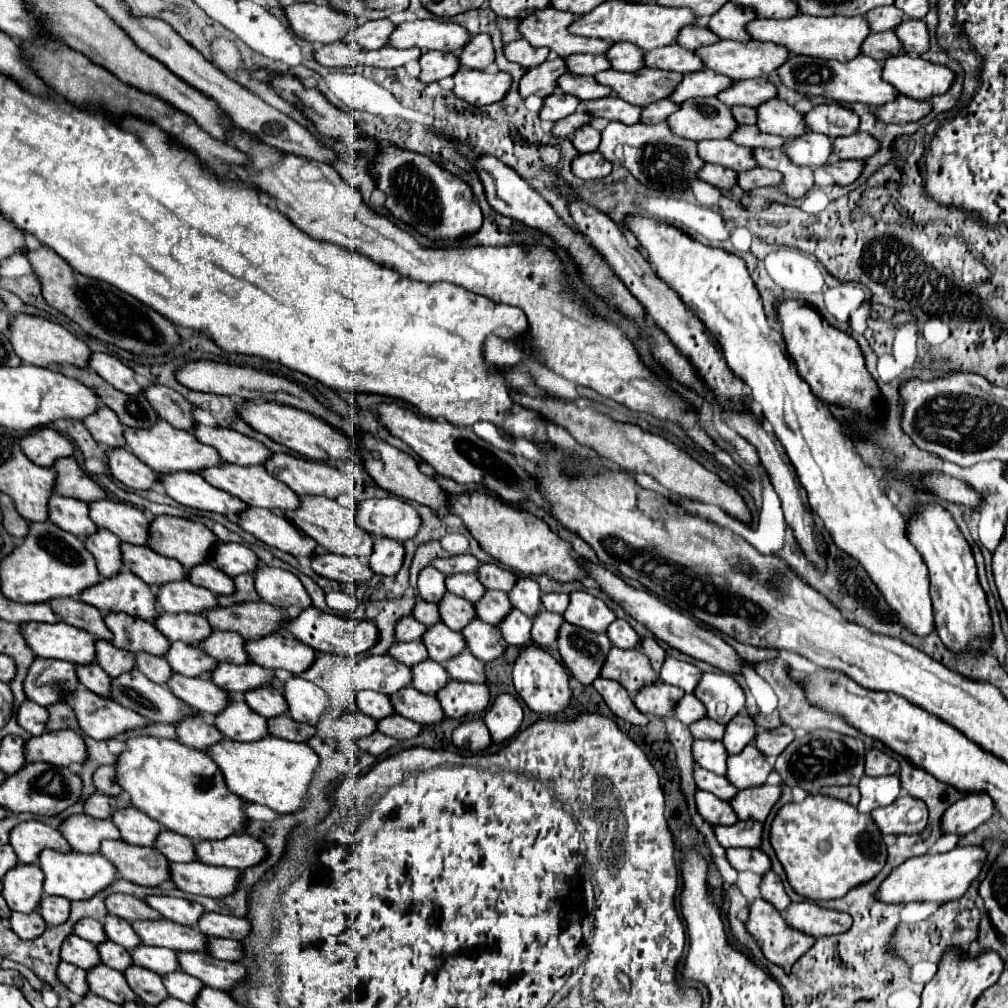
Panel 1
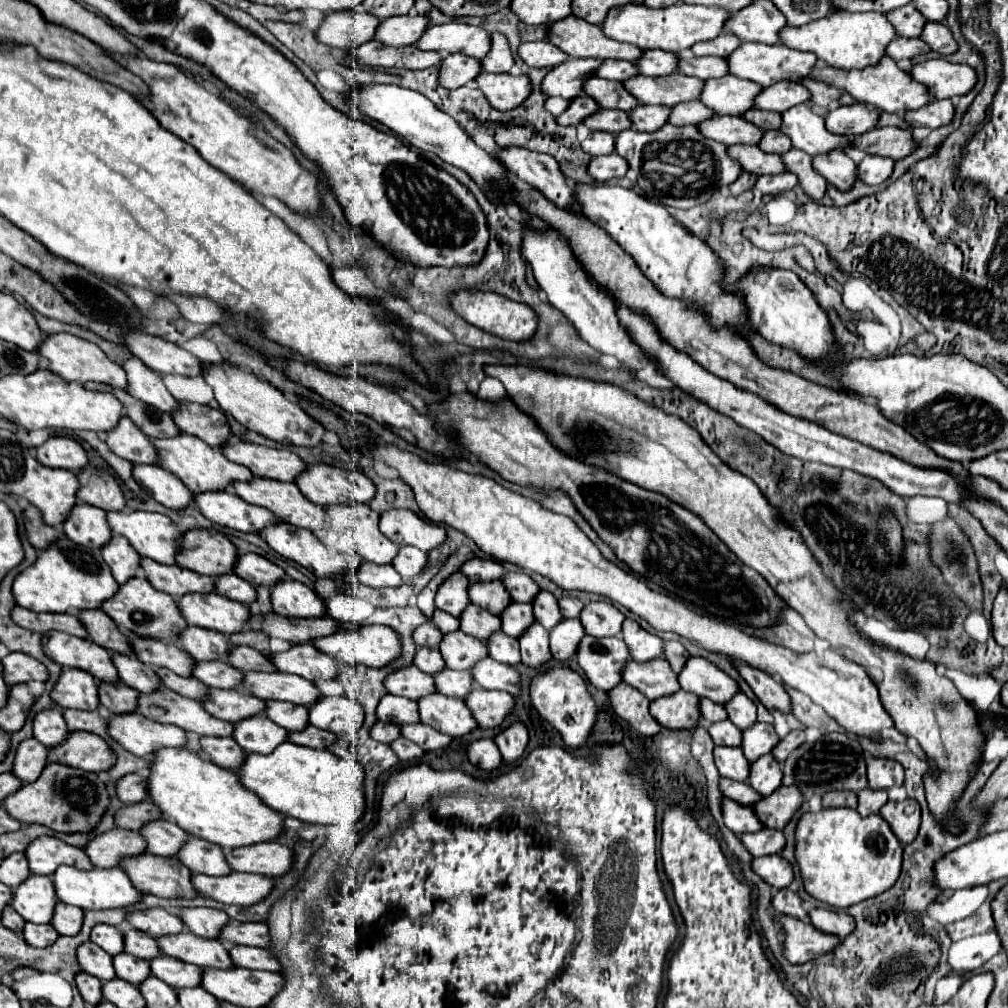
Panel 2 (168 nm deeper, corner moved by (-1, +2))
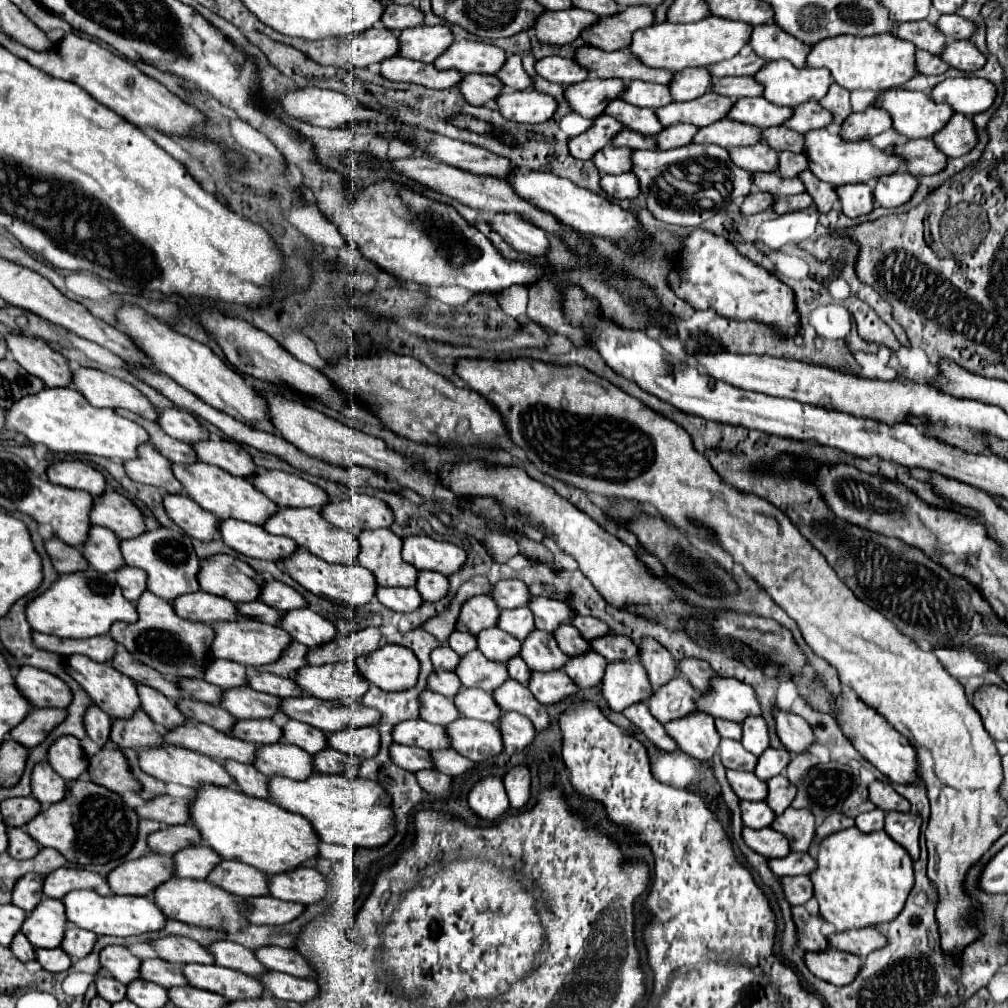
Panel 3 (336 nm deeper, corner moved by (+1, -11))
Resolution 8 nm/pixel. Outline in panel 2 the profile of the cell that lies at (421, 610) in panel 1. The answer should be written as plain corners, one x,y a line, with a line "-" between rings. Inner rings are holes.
440,609
434,613
432,621
438,625
438,629
442,629
442,633
452,633
460,629
460,621
456,617
450,617
450,613
442,613

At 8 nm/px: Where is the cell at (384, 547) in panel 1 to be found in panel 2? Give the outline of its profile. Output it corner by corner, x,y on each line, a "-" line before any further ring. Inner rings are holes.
402,547
398,557
394,559
394,567
406,581
422,573
426,563
428,563
428,553
422,553
420,549
414,549
414,547

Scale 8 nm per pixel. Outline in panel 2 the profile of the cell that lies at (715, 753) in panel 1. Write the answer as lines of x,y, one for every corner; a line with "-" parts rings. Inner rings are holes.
716,747
714,759
716,759
716,767
722,777
728,777
734,781
746,781
750,777
750,761
746,761
742,749

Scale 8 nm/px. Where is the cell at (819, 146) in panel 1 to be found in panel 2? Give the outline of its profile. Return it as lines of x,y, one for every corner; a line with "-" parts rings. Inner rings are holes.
828,153
826,157
814,157
814,169
822,173
830,185
840,191
852,189
858,179
856,163
846,153

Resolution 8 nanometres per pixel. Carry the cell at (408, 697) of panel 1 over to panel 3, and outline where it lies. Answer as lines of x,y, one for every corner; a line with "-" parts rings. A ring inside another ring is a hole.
458,718
444,726
444,730
448,730
452,748
472,762
482,762
502,752
502,740
496,724

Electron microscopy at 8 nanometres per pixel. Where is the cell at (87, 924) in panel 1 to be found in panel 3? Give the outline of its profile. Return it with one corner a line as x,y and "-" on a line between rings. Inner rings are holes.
126,946
102,948
100,950
100,964
122,984
136,980
138,972
140,972
140,958
132,956

